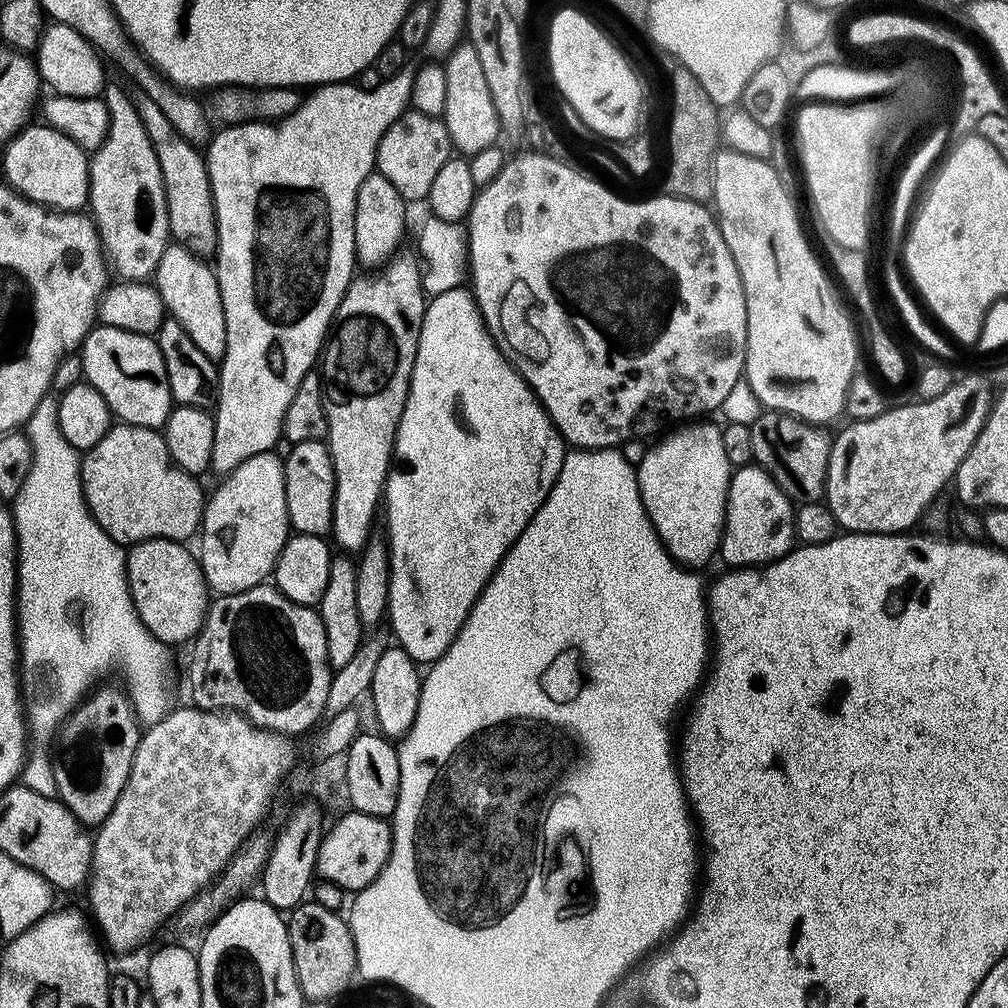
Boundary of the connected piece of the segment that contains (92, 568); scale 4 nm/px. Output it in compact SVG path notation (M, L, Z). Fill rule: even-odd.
M49 394L34 406L34 414L28 419L26 425L26 435L32 444L32 465L30 474L26 474L26 482L22 490L18 490L15 500L11 501L12 521L16 527L16 618L18 621L18 675L22 681L22 700L26 705L26 728L31 739L51 741L60 731L60 725L76 711L78 705L93 691L95 682L99 676L107 674L111 668L120 668L124 675L124 680L128 683L126 687L127 695L130 697L136 715L140 718L156 718L161 715L160 709L160 688L168 684L168 652L169 645L156 640L144 628L144 624L138 618L136 607L132 601L132 596L128 593L128 561L125 549L98 522L92 517L92 512L88 509L88 503L84 501L84 491L80 485L80 461L81 453L62 434L58 426L58 400L55 395Z

